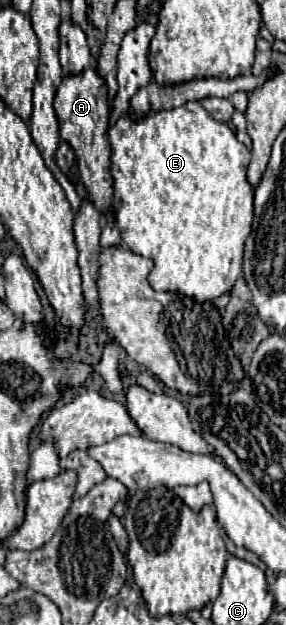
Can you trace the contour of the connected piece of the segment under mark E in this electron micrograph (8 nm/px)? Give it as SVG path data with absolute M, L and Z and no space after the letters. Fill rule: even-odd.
M186 102L180 108L172 110L160 110L160 112L148 112L140 118L132 116L130 112L122 116L110 130L108 130L110 146L112 146L112 176L114 176L114 210L116 210L116 226L120 230L122 242L134 252L144 258L154 260L154 270L150 272L148 280L154 290L170 290L170 292L180 292L190 298L196 298L200 302L220 298L224 292L232 290L234 282L238 276L242 276L242 254L244 254L244 240L250 234L252 228L252 198L254 190L246 182L246 168L248 168L248 148L236 140L234 132L228 128L228 124L214 120L202 106L200 102Z

